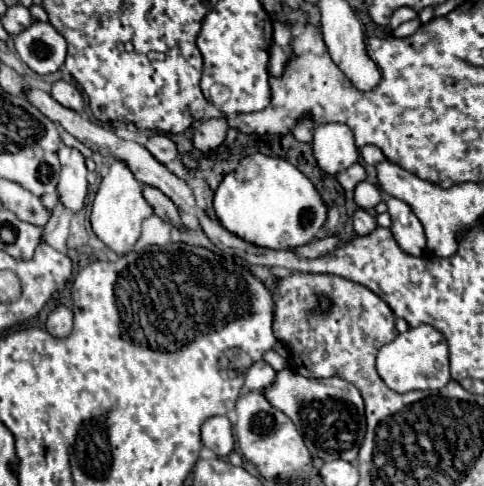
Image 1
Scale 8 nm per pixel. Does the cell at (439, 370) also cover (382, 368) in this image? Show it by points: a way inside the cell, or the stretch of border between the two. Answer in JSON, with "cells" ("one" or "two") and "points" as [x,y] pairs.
{"cells":"one","points":[[411,362]]}

